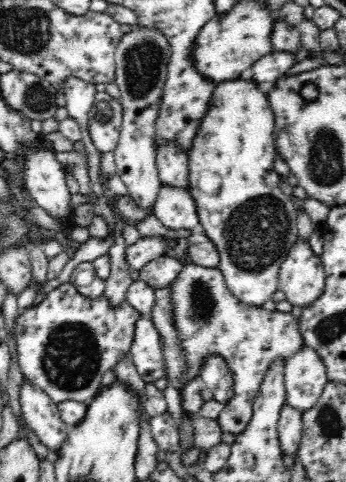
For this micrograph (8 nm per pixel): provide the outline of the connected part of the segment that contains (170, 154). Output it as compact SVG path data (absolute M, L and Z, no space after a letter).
M164 145L156 154L161 187L187 189L189 187L189 157L179 147Z

